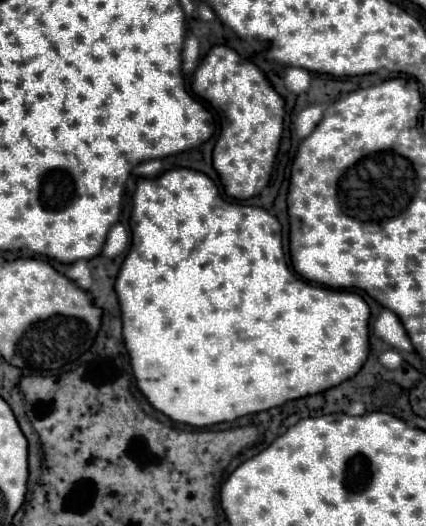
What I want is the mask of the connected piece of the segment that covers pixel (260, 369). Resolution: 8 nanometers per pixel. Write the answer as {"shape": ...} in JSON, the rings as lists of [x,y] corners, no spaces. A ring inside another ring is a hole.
{"shape":[[[179,167],[179,169],[165,171],[157,177],[139,179],[133,195],[133,213],[129,223],[131,223],[131,251],[125,257],[115,281],[115,291],[121,303],[121,317],[123,317],[123,337],[131,357],[131,367],[137,379],[137,387],[155,409],[163,411],[173,421],[193,425],[193,427],[207,427],[223,421],[235,421],[237,417],[267,411],[291,399],[323,393],[331,387],[337,387],[345,379],[357,375],[363,363],[367,361],[371,309],[365,303],[365,299],[353,291],[311,285],[309,281],[293,273],[283,253],[281,223],[277,221],[277,217],[269,215],[261,207],[223,199],[213,179],[209,179],[205,173]]]}

